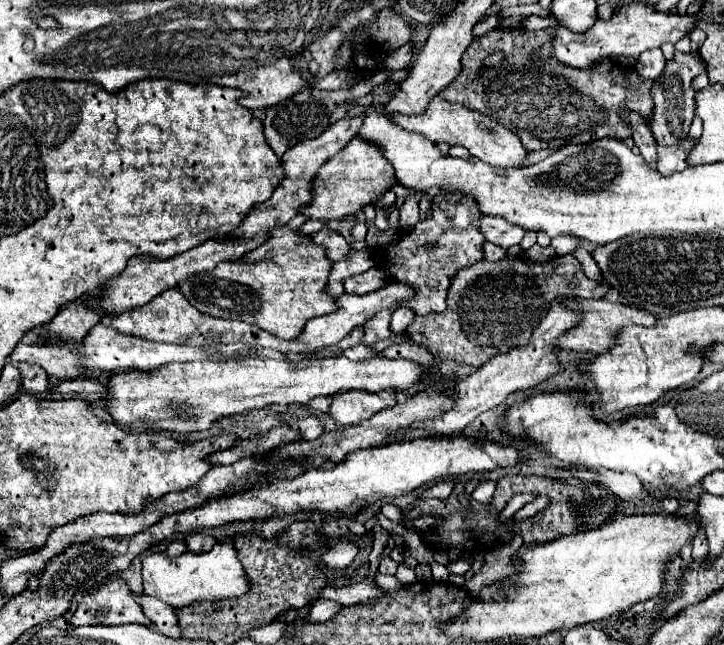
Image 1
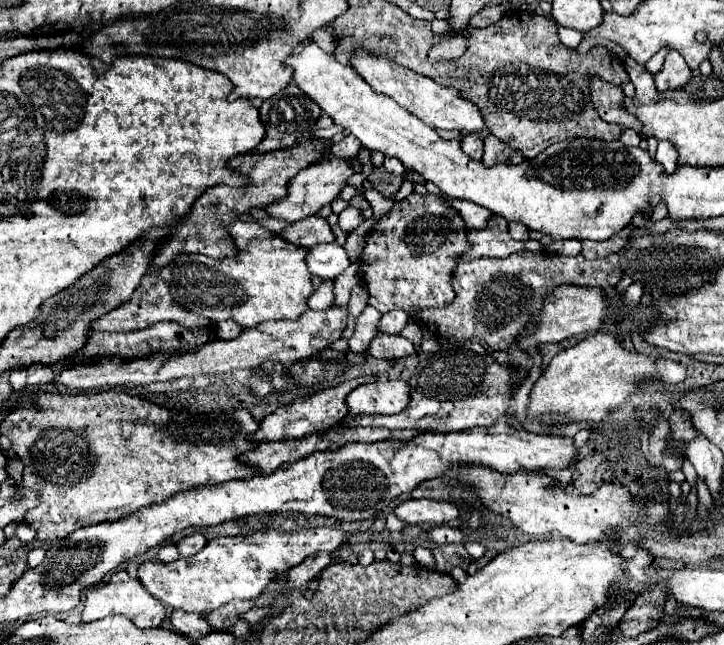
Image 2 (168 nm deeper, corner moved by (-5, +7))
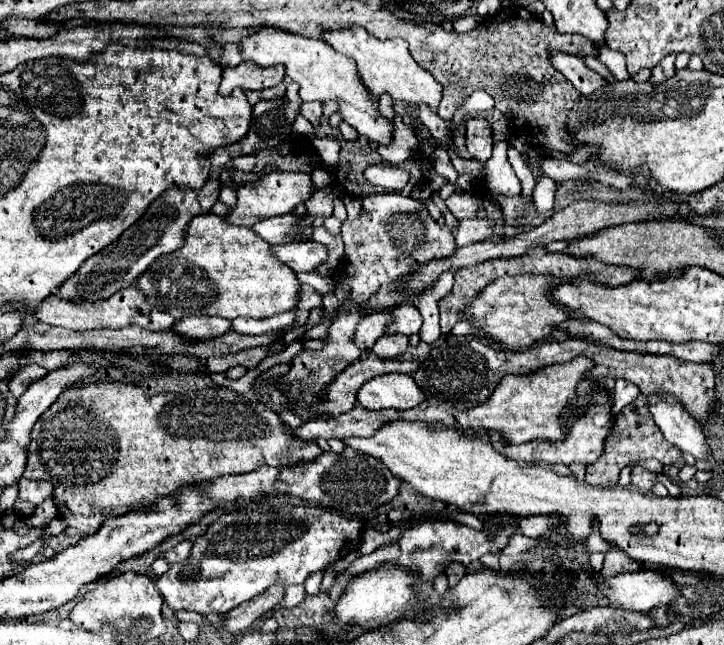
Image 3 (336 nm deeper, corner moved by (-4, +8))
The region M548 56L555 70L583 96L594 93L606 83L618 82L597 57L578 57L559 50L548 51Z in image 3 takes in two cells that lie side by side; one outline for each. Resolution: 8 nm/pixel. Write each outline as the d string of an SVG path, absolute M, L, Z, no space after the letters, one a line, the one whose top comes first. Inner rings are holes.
M559 50L548 51L548 56L555 70L583 96L594 93L607 83L600 74L585 66L581 57Z
M584 56L581 57L581 60L583 60L584 65L588 66L591 70L594 70L597 74L600 74L604 78L607 83L614 83L618 82L615 78L612 78L612 75L610 74L610 70L606 68L599 60L597 60L597 57L594 56Z

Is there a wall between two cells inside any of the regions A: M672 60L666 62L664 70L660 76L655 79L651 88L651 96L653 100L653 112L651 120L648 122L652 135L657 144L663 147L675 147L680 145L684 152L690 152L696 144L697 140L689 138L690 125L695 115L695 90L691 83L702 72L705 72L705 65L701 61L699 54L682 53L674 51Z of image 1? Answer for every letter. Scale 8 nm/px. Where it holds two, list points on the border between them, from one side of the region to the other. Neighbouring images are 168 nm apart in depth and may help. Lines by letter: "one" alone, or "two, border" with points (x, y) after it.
A: one

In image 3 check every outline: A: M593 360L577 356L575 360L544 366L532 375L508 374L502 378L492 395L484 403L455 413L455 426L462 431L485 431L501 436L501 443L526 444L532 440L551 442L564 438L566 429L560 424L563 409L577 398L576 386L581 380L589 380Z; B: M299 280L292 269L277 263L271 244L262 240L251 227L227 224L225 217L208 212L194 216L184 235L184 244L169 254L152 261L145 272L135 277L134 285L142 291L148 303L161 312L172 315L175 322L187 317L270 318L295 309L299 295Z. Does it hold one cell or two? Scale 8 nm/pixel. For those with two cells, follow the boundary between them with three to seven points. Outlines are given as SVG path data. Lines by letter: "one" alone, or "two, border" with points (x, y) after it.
A: one
B: one

